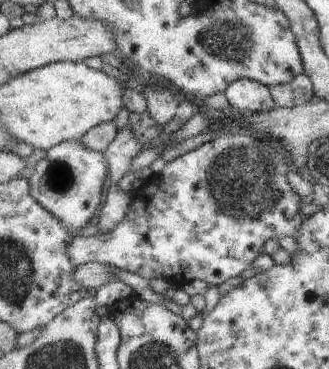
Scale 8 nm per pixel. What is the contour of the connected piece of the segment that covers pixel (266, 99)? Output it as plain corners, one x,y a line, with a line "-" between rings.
250,78
236,79
227,90
226,97
239,111
269,112
278,106
272,90

